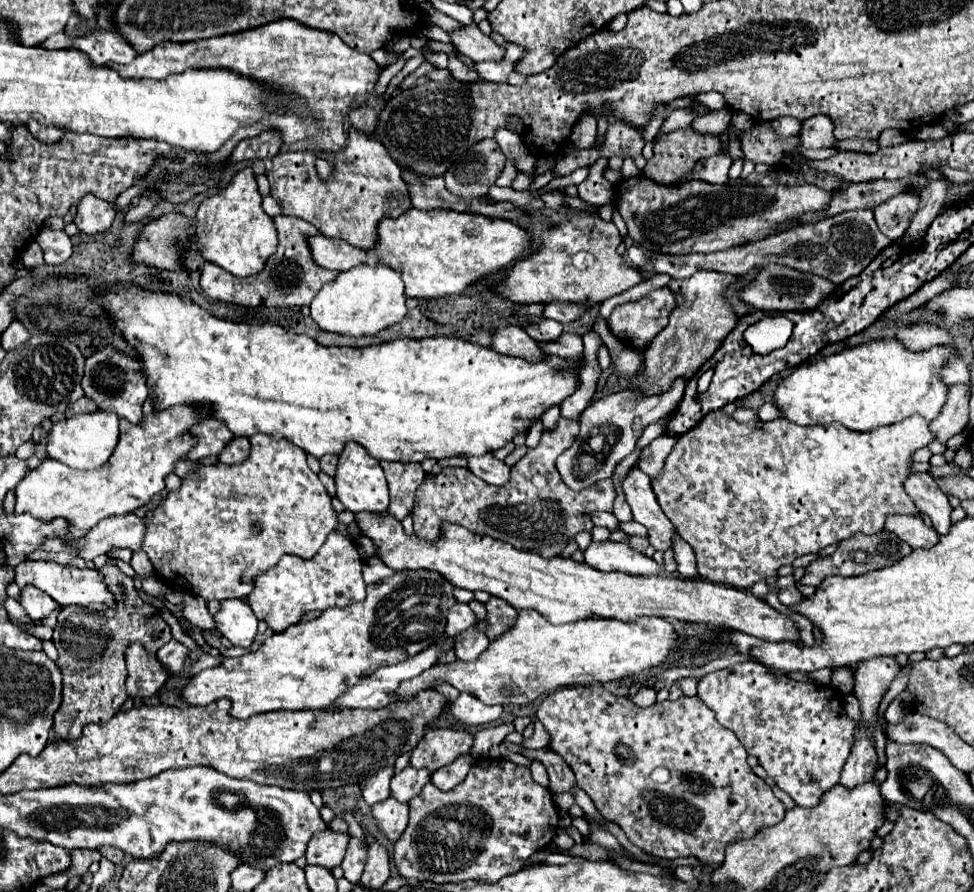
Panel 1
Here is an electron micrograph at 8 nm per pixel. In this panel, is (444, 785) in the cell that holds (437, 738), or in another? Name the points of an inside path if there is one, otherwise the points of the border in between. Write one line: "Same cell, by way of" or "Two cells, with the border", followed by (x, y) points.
Two cells, with the border (430, 772), (436, 771), (445, 765), (450, 765), (455, 759), (463, 755), (470, 755)

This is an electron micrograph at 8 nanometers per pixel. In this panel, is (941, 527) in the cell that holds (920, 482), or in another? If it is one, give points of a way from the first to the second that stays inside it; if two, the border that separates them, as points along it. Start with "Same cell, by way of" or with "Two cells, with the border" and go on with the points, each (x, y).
Same cell, by way of (943, 511)

